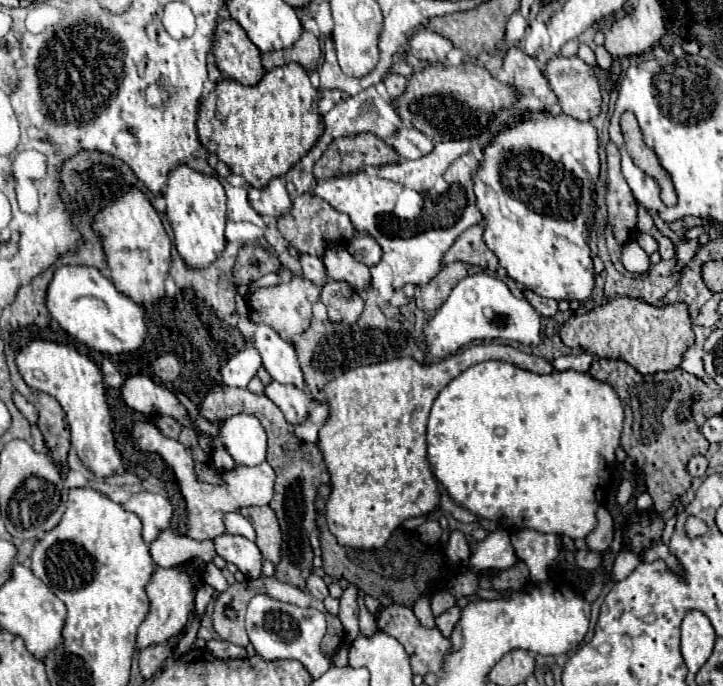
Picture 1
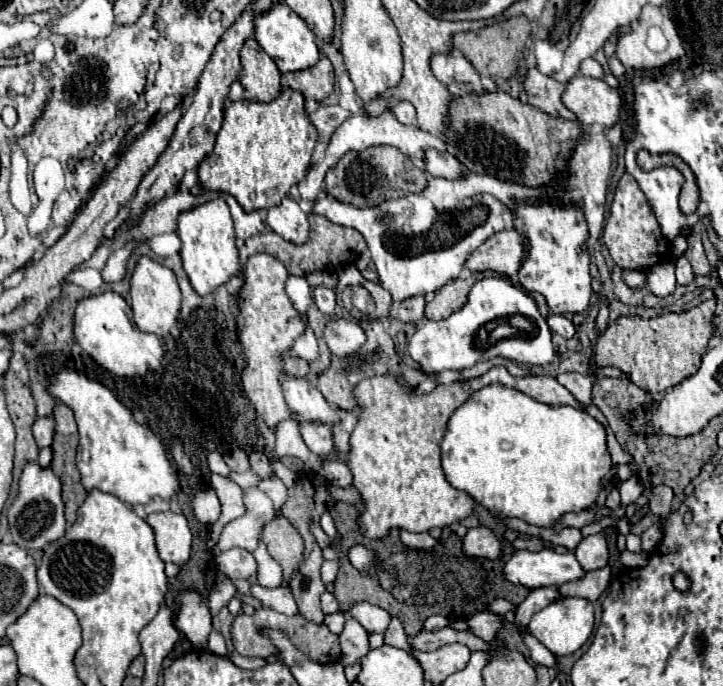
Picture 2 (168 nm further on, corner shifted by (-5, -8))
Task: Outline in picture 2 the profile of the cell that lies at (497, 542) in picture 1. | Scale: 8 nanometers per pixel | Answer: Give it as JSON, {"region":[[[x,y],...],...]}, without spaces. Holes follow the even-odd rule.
{"region":[[[549,548],[541,552],[517,550],[505,564],[505,578],[531,590],[541,586],[561,586],[565,582],[581,580],[583,576],[585,570],[581,568],[573,552],[557,554]]]}

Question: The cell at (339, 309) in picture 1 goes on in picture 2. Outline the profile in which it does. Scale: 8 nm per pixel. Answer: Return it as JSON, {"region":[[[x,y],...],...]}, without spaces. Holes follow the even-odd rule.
{"region":[[[337,318],[337,320],[327,322],[325,342],[333,356],[343,358],[343,356],[355,354],[363,346],[365,332],[361,330],[361,326],[355,320]]]}

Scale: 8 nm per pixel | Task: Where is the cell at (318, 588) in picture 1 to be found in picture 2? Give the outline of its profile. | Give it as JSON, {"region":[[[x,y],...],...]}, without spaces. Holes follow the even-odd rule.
{"region":[[[325,592],[321,596],[321,608],[323,608],[325,614],[335,614],[339,610],[339,604],[337,604],[337,600],[335,600],[335,596],[331,592]]]}

